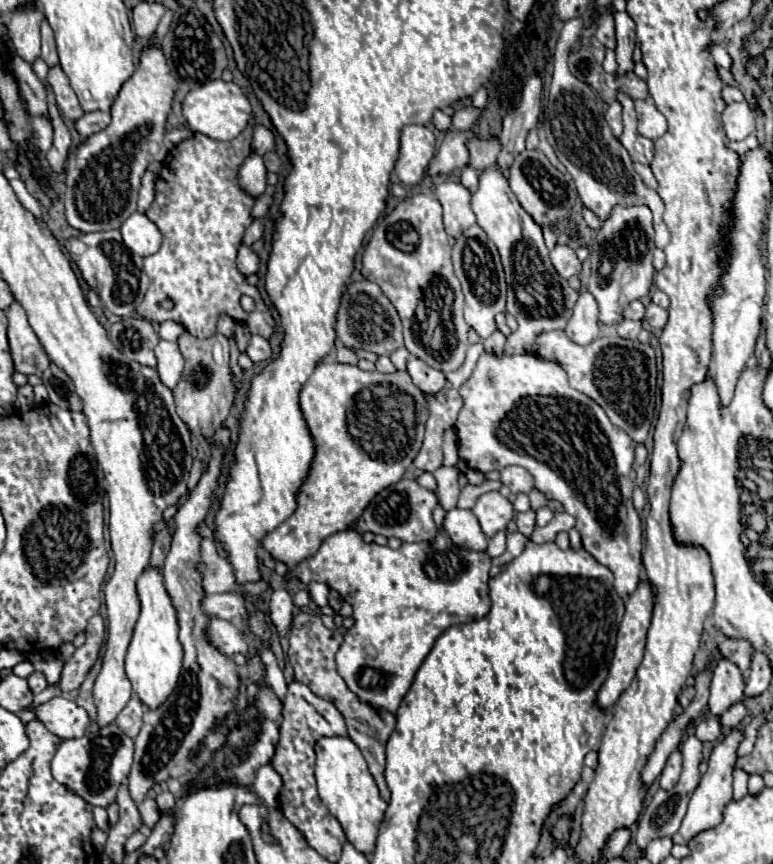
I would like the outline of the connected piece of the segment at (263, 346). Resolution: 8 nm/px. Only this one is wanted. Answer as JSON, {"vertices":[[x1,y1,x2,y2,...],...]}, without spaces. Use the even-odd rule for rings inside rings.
{"vertices":[[251,335,245,353,247,353,249,359,255,361,255,363,257,363,257,361,265,361,265,359,271,357,271,345,269,345,269,341,267,341,265,337,261,337,261,335]]}

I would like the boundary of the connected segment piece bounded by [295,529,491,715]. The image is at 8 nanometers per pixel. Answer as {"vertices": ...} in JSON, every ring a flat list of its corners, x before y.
{"vertices":[[347,529,327,537,313,557,295,567,295,573,305,585,311,581,329,585,353,607,355,625,337,651,337,671,361,701,395,715,435,639,453,625,489,613,489,567,491,557,485,551,457,547,443,533,433,541,389,549,365,543,357,531]]}

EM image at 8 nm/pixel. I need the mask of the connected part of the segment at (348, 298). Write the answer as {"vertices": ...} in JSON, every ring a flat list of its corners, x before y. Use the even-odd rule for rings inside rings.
{"vertices":[[363,279,347,287,337,313,337,339,347,347,359,347,377,355,389,355,393,349,403,347,401,319,397,315,397,309,383,295,377,283]]}

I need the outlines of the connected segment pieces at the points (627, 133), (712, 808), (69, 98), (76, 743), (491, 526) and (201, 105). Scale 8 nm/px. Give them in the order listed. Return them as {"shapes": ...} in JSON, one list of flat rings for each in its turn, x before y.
{"shapes":[[[617,93,617,101,623,107,623,135,621,135,621,143,625,145,625,149,629,151,631,159,643,165,651,165,653,161,653,141,645,139,637,133,637,117,635,117,635,107,633,107,633,99,625,93]],[[731,729,729,733,725,733,723,741,717,743,717,747,713,749,711,757,709,757,709,769,707,773,701,777,701,783,697,787,697,791,693,793,691,801,689,801,689,809,687,809,687,815,681,823,681,829,673,835,673,843,681,843,685,845,689,839,693,839,699,831,705,831,705,829,711,829,715,827,721,817,723,817,723,809,725,805,731,801,731,773,733,773,733,767,735,767,735,761,737,761,737,747,739,743,743,741,743,731,741,729]],[[53,67,49,69,49,75,47,75,47,81,51,83,53,91,55,91,55,97,57,97,57,107,61,111,63,117,67,117,69,121,77,121,77,117,83,117,83,109,69,85,69,79,65,77,65,73,61,71,61,67]],[[115,723,109,727,97,731,97,733,87,733,79,739,69,739,63,741,51,761,53,777,73,789,79,797,83,797,91,805,107,807,109,803,115,801,117,789,121,781,129,775,133,763,133,739,125,737,121,729,117,729]],[[499,491,481,495,471,511,481,525,481,531,487,537,493,537,497,531,505,529,507,523,515,517,511,501,507,497,503,497]],[[215,79,195,91,189,91,189,95,183,101,183,117,187,119,191,131,199,131,211,139,229,141,235,139,249,125,253,111,249,99,235,83,225,83,223,79]]]}

